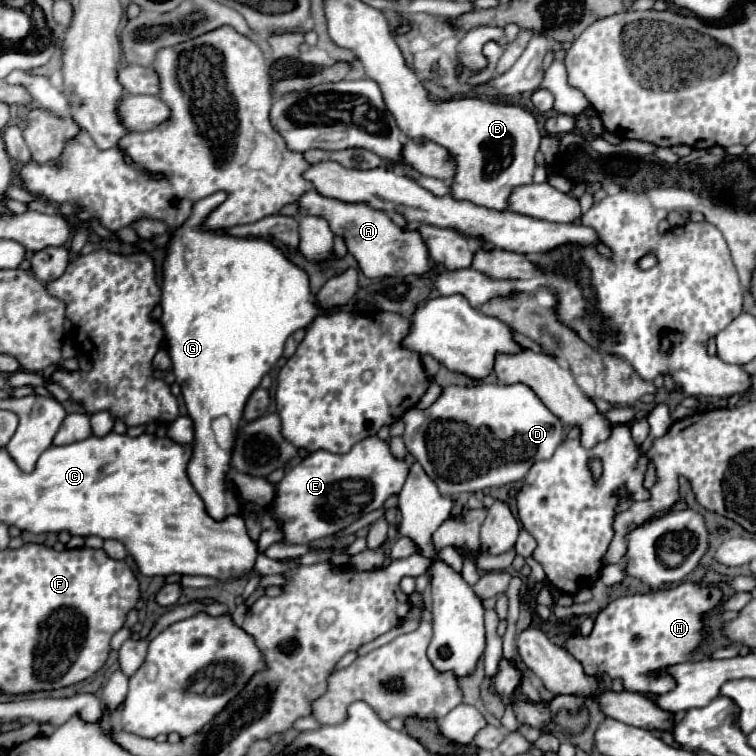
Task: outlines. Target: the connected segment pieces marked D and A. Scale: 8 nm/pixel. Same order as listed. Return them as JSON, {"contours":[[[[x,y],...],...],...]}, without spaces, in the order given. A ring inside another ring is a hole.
{"contours":[[[[478,384],[472,388],[448,386],[430,408],[408,408],[402,414],[402,422],[406,424],[402,436],[406,450],[436,482],[442,496],[458,496],[462,492],[478,492],[492,486],[510,486],[522,480],[534,462],[552,458],[554,450],[564,440],[564,424],[526,384]]],[[[316,190],[304,192],[296,204],[298,204],[296,218],[314,214],[314,216],[322,216],[328,220],[332,232],[346,240],[348,252],[358,260],[360,270],[368,278],[408,276],[408,274],[420,276],[420,272],[424,272],[424,268],[428,268],[428,248],[424,248],[424,240],[420,240],[420,234],[416,230],[406,232],[406,230],[398,228],[388,218],[386,212],[374,210],[368,204],[348,204],[342,200],[326,198],[322,194],[318,194]],[[398,262],[402,262],[400,268],[398,268]]]]}

